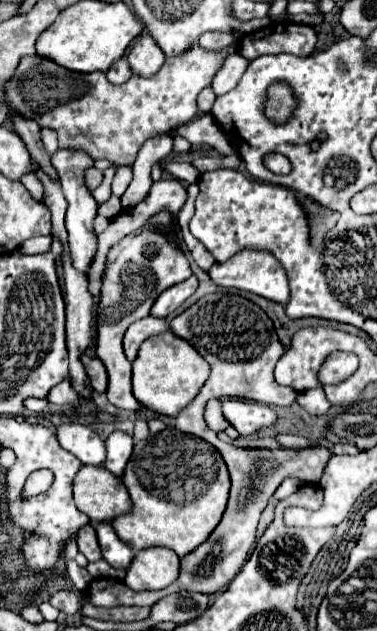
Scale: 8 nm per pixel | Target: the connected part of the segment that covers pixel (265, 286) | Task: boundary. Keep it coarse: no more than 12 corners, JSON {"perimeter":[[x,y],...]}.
{"perimeter":[[239,251],[215,263],[221,287],[289,301],[287,271],[269,251]]}

